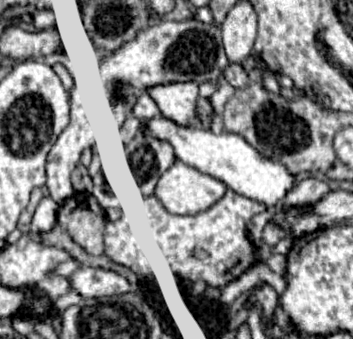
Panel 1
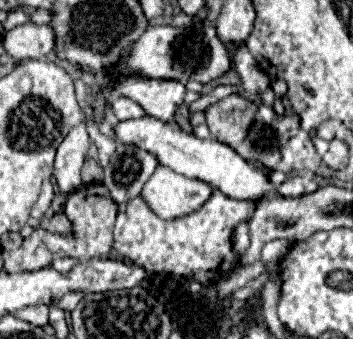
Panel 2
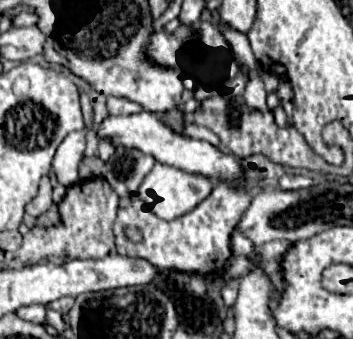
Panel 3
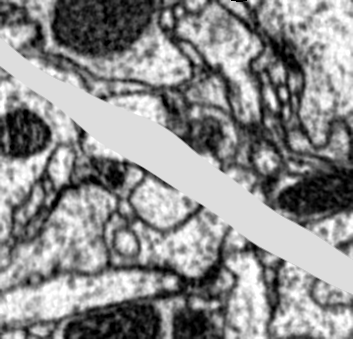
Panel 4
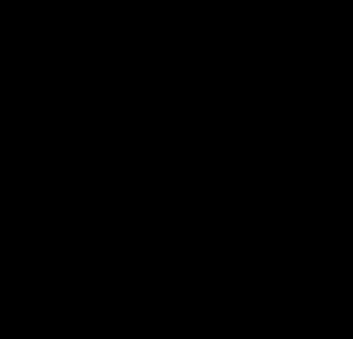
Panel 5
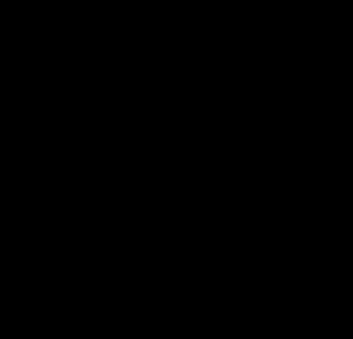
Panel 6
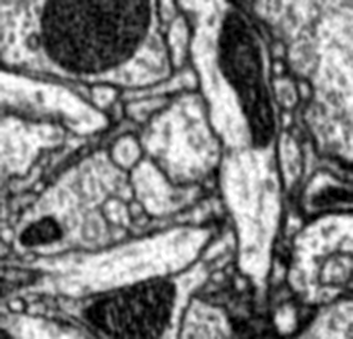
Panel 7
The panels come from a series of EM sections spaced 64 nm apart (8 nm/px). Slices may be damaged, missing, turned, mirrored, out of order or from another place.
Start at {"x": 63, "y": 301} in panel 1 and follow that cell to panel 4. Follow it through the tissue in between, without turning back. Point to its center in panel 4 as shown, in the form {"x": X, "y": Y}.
{"x": 42, "y": 330}

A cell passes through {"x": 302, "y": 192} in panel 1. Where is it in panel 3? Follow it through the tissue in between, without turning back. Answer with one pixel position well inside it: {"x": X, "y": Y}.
{"x": 288, "y": 182}

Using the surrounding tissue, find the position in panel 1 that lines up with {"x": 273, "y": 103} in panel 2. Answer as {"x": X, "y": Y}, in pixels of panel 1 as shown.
{"x": 285, "y": 97}

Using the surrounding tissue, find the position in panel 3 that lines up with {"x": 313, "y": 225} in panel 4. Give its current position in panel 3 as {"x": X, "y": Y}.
{"x": 303, "y": 241}

